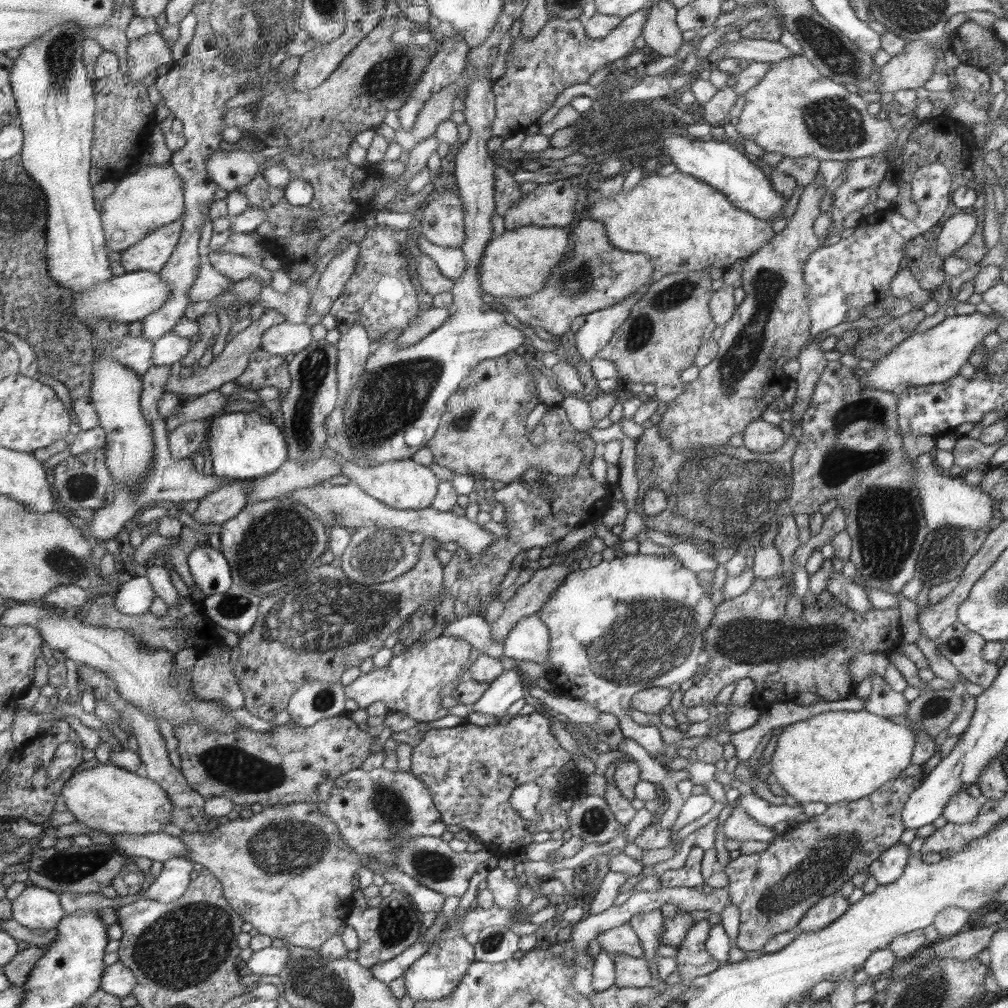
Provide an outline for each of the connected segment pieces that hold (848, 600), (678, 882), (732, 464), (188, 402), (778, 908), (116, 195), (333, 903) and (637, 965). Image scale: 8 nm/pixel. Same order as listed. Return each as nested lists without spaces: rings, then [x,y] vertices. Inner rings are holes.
[[[842,573],[832,576],[832,580],[828,584],[828,592],[837,597],[842,604],[852,608],[854,612],[864,614],[873,608],[866,591]]]
[[[692,845],[686,862],[680,869],[667,870],[660,876],[660,884],[666,888],[695,887],[701,889],[704,886],[704,878],[700,873],[700,865],[704,849],[698,845]]]
[[[821,334],[813,336],[810,340],[812,340],[812,344],[808,344],[797,356],[801,367],[798,371],[798,377],[795,379],[797,389],[794,402],[791,405],[792,418],[794,418],[792,424],[796,424],[796,426],[794,426],[793,434],[788,439],[788,443],[780,449],[770,453],[754,453],[744,446],[732,447],[732,454],[724,454],[728,444],[716,448],[700,448],[696,451],[692,450],[692,447],[674,449],[672,439],[662,435],[657,425],[650,423],[645,425],[643,434],[637,439],[636,445],[635,472],[640,486],[638,486],[634,510],[642,517],[646,527],[669,536],[688,536],[688,540],[707,550],[707,552],[712,552],[711,556],[714,556],[719,564],[724,564],[728,559],[732,559],[736,552],[744,554],[748,543],[757,543],[764,533],[778,522],[778,518],[792,512],[791,494],[794,488],[792,460],[799,446],[799,426],[802,423],[804,412],[807,412],[807,408],[810,406],[812,392],[814,392],[820,376],[829,363],[824,357],[824,352],[819,348],[820,343],[824,340]],[[650,487],[663,490],[667,495],[668,502],[665,511],[654,516],[646,515],[642,507],[645,493]]]
[[[218,389],[199,397],[184,399],[183,403],[166,417],[166,428],[171,431],[185,422],[219,415],[224,412],[224,406],[229,399],[230,396],[222,394]]]
[[[911,764],[895,779],[884,783],[871,795],[864,798],[837,804],[830,804],[829,809],[810,818],[808,822],[800,823],[796,828],[790,828],[784,834],[778,834],[776,840],[766,850],[755,854],[741,854],[730,860],[723,871],[728,875],[728,895],[730,902],[738,906],[740,912],[739,934],[735,945],[745,952],[760,950],[776,935],[791,931],[803,920],[808,910],[816,906],[824,897],[834,895],[840,890],[842,883],[850,881],[852,875],[867,872],[868,867],[880,858],[888,848],[894,847],[906,826],[903,824],[902,813],[907,805],[912,791],[924,782],[925,764]]]
[[[170,162],[164,164],[139,165],[135,173],[128,173],[116,181],[116,190],[102,200],[104,233],[107,234],[107,244],[112,250],[123,251],[138,244],[147,237],[149,232],[154,232],[180,218],[186,204],[186,194],[183,192],[184,178],[176,172]]]
[[[290,803],[283,805],[275,805],[264,807],[260,814],[252,816],[252,818],[239,820],[232,820],[228,824],[218,824],[213,832],[186,832],[179,836],[180,840],[186,844],[188,848],[188,858],[196,864],[202,864],[204,869],[215,873],[219,880],[223,883],[223,895],[231,903],[232,908],[252,924],[260,934],[270,936],[273,939],[282,938],[288,944],[299,947],[308,947],[312,949],[319,949],[332,935],[338,932],[338,928],[344,924],[344,918],[351,914],[352,910],[352,878],[354,872],[362,866],[360,864],[360,854],[356,852],[351,845],[344,841],[343,835],[339,832],[334,821],[330,820],[324,813],[317,807],[317,803]]]
[[[613,954],[611,958],[616,966],[616,986],[620,988],[652,986],[652,972],[646,959],[633,958],[624,954]]]

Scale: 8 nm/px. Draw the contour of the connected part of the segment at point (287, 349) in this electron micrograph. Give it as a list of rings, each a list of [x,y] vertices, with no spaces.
[[[284,321],[270,328],[261,341],[260,348],[268,353],[285,357],[287,354],[298,354],[313,342],[311,326],[304,324],[289,324]]]

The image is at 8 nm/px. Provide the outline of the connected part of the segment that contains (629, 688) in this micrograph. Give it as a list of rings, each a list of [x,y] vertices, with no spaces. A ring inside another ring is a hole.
[[[636,553],[635,555],[624,555],[623,557],[614,557],[610,561],[603,560],[597,566],[591,566],[585,570],[578,570],[568,573],[564,581],[558,585],[556,593],[552,598],[548,599],[542,609],[538,611],[538,616],[542,622],[548,627],[550,632],[550,649],[548,649],[548,659],[544,661],[544,674],[546,679],[550,681],[554,687],[562,694],[562,696],[572,697],[576,700],[583,700],[592,705],[600,713],[612,713],[618,717],[622,724],[622,734],[626,739],[632,739],[639,745],[644,747],[651,757],[660,757],[665,752],[662,735],[656,726],[652,729],[646,726],[640,726],[631,719],[631,699],[636,692],[644,691],[648,688],[659,687],[669,688],[670,685],[680,685],[680,682],[685,682],[698,670],[698,654],[702,652],[702,633],[708,627],[708,623],[712,622],[712,617],[716,615],[716,605],[710,598],[710,592],[706,592],[696,576],[696,572],[691,569],[684,568],[679,559],[673,554],[668,555],[642,555]]]

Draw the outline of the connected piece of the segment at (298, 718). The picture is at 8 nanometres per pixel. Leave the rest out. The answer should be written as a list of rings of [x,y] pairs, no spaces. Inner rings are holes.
[[[314,680],[300,686],[286,710],[291,721],[308,728],[326,718],[342,715],[347,697],[341,682]]]

